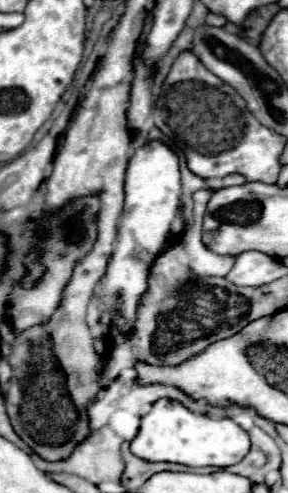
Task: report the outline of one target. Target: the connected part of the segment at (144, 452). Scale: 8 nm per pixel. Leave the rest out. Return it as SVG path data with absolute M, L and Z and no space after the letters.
M159 399L153 409L141 419L137 437L131 441L131 451L145 461L171 461L187 467L229 467L239 463L249 451L249 435L233 419L211 419L203 413L189 411L179 401Z

